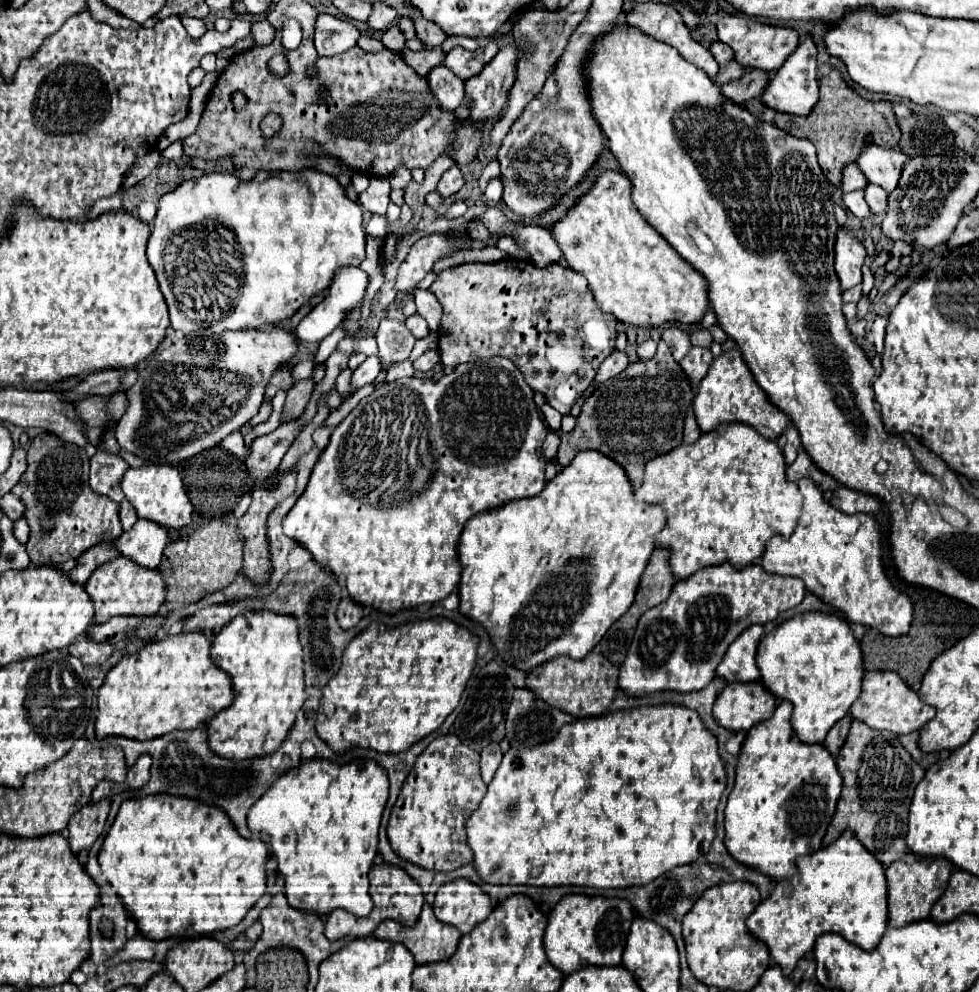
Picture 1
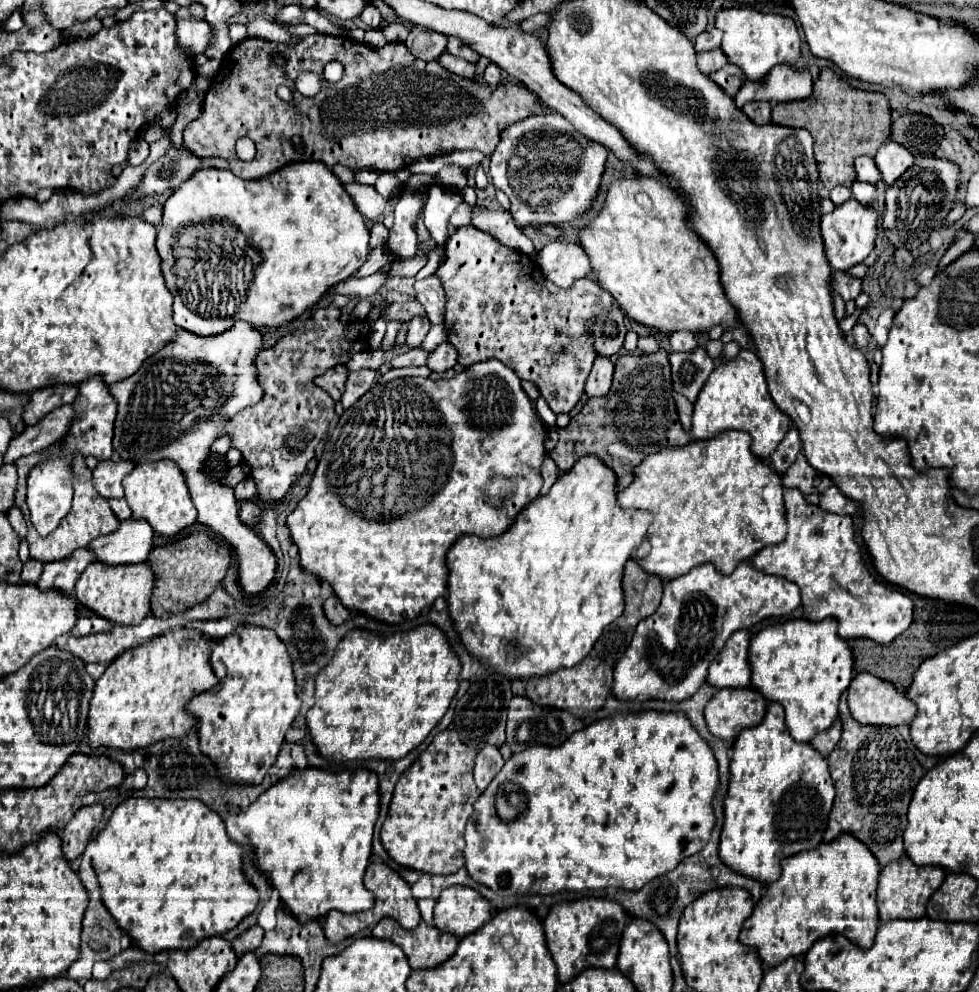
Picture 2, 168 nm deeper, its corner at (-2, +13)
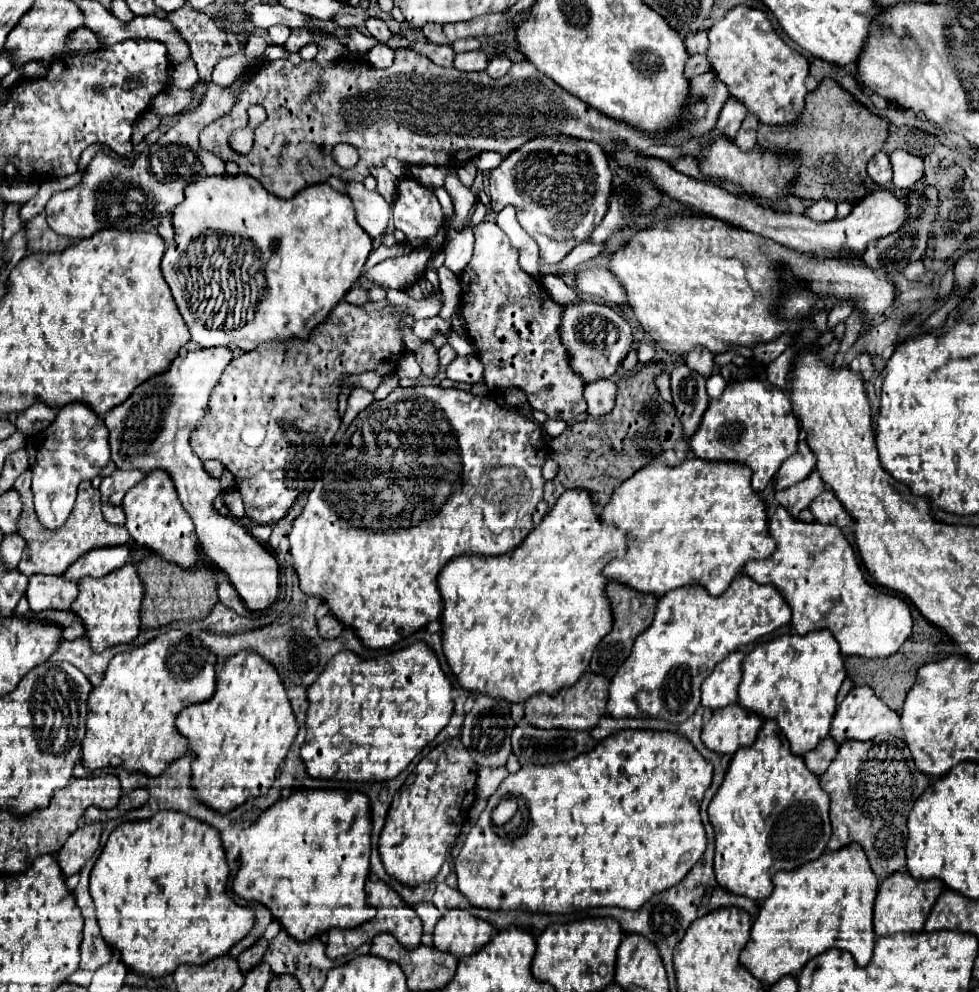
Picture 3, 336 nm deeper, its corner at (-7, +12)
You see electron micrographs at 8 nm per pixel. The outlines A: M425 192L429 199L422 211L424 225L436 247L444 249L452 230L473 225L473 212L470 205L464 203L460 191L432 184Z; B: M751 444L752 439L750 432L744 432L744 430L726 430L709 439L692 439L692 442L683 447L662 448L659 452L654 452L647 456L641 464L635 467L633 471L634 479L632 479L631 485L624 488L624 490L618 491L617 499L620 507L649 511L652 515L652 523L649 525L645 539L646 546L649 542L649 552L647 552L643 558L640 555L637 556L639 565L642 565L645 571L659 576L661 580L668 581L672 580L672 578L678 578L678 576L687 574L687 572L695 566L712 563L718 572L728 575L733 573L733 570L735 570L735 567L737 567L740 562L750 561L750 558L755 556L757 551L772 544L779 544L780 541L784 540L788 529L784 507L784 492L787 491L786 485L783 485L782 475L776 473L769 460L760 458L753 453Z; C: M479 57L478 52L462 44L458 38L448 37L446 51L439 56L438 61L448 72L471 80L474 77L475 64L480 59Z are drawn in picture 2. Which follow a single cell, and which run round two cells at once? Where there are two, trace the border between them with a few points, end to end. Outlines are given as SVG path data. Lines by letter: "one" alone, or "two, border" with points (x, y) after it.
A: two, border (464, 203), (452, 213), (448, 220), (451, 230)
B: one
C: two, border (445, 51), (460, 57), (474, 64)

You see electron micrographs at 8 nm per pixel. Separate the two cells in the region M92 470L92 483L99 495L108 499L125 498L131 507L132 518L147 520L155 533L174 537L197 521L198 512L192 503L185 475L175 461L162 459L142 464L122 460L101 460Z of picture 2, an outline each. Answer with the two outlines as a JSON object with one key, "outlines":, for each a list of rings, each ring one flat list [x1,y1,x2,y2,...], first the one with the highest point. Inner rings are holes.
{"outlines":[[[110,459,101,460,98,463,95,470,92,470,92,483,95,491,108,499,123,498,122,480,136,464,127,460,113,462]],[[162,459,137,464,122,480,124,498,131,507,132,518,147,520,155,533,174,537,197,521,198,512,192,503,185,475,175,461]]]}

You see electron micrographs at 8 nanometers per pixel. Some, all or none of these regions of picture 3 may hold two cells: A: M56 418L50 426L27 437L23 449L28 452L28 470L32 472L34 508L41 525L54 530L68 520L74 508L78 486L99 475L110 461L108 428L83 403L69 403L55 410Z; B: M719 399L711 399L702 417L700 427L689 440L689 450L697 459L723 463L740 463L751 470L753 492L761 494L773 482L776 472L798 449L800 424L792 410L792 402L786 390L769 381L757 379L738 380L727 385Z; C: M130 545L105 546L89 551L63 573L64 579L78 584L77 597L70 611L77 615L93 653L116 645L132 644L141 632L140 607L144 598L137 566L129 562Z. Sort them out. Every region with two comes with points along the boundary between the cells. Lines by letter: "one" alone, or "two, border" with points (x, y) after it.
A: one
B: one
C: two, border (128, 563), (122, 564), (99, 577), (83, 576), (77, 582)

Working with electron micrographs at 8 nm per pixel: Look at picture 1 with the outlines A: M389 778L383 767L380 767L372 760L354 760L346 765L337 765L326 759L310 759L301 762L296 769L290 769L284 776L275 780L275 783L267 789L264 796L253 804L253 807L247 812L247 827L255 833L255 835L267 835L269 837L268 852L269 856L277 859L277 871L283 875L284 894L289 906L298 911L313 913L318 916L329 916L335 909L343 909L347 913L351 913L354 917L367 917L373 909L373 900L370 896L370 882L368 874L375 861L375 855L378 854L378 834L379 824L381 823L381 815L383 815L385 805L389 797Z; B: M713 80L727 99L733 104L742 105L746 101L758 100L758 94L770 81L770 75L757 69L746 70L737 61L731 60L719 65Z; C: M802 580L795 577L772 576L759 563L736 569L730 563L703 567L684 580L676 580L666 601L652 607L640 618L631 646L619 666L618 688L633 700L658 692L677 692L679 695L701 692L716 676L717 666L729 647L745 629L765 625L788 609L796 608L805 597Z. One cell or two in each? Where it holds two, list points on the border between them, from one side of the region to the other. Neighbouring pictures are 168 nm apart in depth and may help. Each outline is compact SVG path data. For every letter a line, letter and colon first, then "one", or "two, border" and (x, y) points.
A: one
B: two, border (746, 70), (739, 78), (724, 82), (720, 86)
C: one

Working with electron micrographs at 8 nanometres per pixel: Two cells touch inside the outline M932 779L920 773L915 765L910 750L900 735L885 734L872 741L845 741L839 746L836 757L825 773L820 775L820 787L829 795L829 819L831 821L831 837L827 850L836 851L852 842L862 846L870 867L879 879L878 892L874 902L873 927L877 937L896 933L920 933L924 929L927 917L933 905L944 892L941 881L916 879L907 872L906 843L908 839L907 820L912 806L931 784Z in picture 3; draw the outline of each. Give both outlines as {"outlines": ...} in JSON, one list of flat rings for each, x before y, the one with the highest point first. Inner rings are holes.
{"outlines":[[[885,734,872,741,845,741,839,746,838,753,828,769,819,778,820,787,828,793,830,799,831,837,827,850,843,849,852,842,861,845,872,872,879,880,887,879,897,872,907,872,908,815,931,782,932,779,920,773,916,767,910,750,900,735]],[[910,872,894,873,887,879,879,880,878,892,874,902,873,927,877,937,896,933,920,933,933,905,944,892,941,881,916,879]]]}

